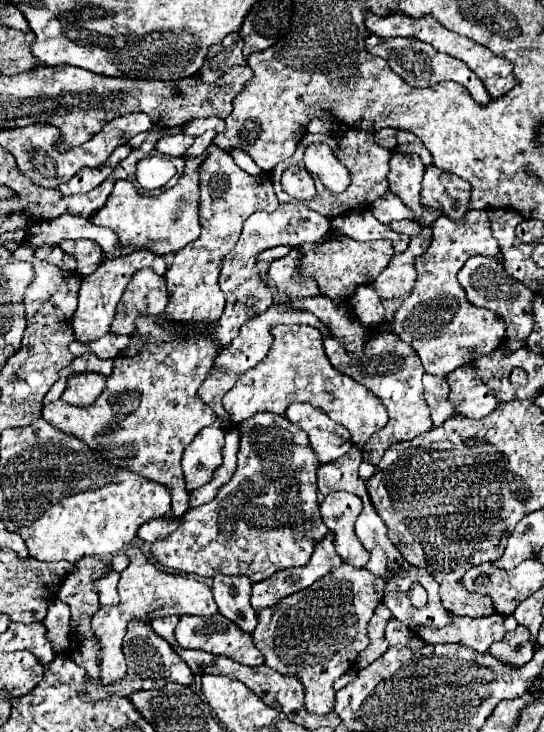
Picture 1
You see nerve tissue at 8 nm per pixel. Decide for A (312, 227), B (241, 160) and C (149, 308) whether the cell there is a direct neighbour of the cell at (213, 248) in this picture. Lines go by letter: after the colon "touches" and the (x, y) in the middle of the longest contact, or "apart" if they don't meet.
A: touches (227, 253)
B: touches (242, 168)
C: touches (167, 294)

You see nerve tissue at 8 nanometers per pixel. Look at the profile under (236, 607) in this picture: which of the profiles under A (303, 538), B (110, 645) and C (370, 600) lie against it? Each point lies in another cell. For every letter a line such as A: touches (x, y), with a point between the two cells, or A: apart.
A: touches (236, 575)
B: touches (214, 600)
C: touches (256, 622)

